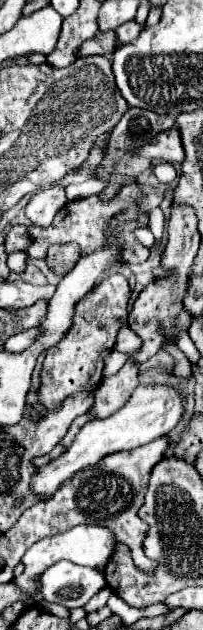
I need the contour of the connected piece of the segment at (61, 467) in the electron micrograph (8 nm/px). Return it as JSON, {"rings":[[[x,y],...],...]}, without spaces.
{"rings":[[[137,386],[123,408],[119,408],[113,416],[87,422],[75,436],[73,444],[61,456],[53,458],[49,464],[35,470],[31,478],[33,494],[43,500],[49,500],[61,488],[63,482],[67,482],[77,472],[95,466],[103,456],[109,456],[121,450],[133,450],[161,438],[163,434],[167,434],[171,428],[177,426],[177,422],[181,420],[181,414],[183,414],[181,392],[167,386]]]}

